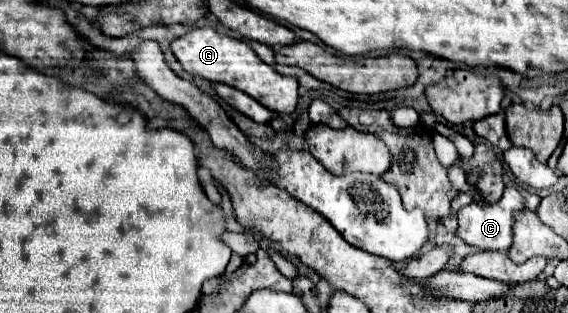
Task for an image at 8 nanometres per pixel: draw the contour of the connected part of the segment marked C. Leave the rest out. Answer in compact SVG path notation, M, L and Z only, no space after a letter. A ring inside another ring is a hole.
M515 186L505 188L503 198L495 204L471 204L471 206L463 206L457 212L457 220L459 220L459 228L457 228L457 236L461 240L465 240L471 246L477 246L479 250L503 250L507 252L511 248L513 242L513 224L515 224L515 212L525 210L523 204L523 196L519 194L519 190Z

